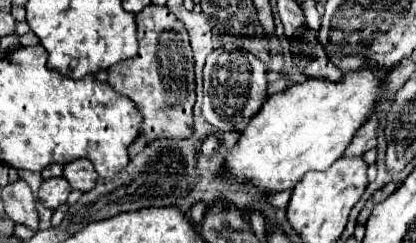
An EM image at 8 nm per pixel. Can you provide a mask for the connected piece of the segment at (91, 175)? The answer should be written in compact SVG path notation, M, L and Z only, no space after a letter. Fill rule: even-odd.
M75 160L75 162L65 164L63 176L71 184L71 188L79 192L89 192L97 184L97 178L99 178L95 168L87 160Z

